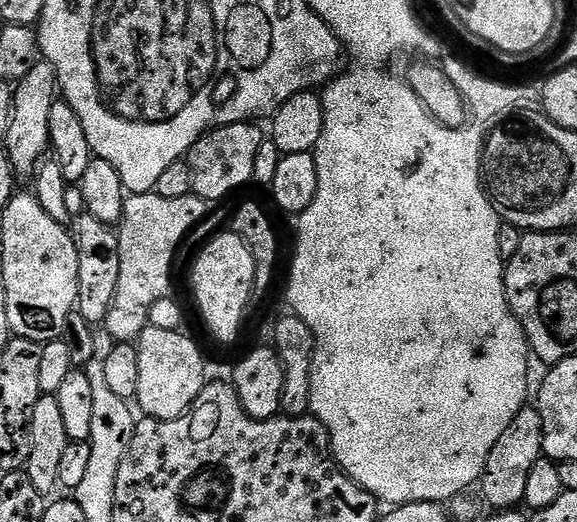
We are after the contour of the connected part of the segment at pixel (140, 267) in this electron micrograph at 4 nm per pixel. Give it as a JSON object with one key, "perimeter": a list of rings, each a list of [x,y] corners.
{"perimeter":[[[159,193],[129,194],[122,208],[122,220],[116,232],[120,243],[120,283],[116,283],[116,299],[108,311],[104,328],[114,336],[115,342],[134,343],[138,336],[150,324],[152,306],[160,303],[160,299],[171,296],[170,272],[174,269],[174,252],[178,244],[189,235],[206,217],[208,202],[202,197],[181,197],[180,199],[164,199]]]}

